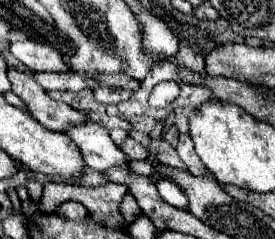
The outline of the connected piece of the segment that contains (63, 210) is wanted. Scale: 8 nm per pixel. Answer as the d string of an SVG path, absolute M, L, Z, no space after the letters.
M65 201L63 202L57 212L58 215L63 215L68 219L78 219L78 217L84 217L84 215L88 215L88 211L84 211L82 209L82 203L78 203L78 201Z

